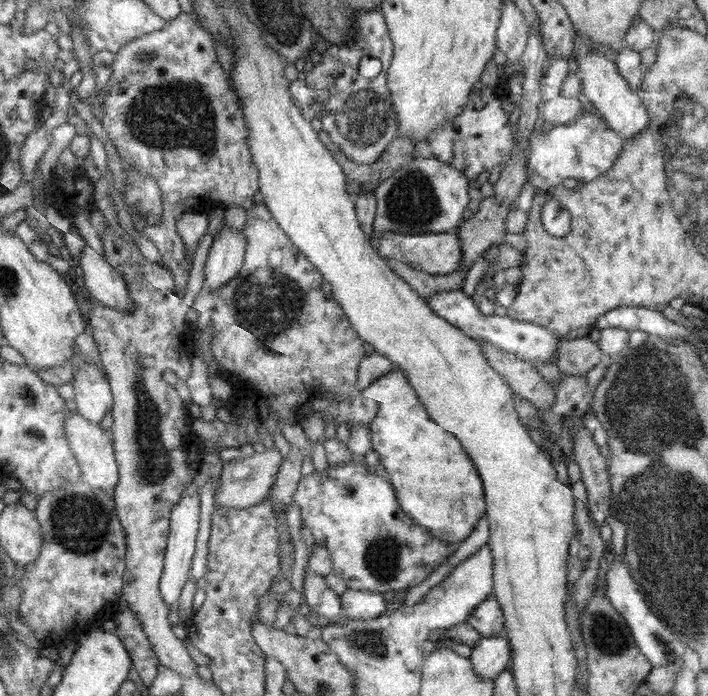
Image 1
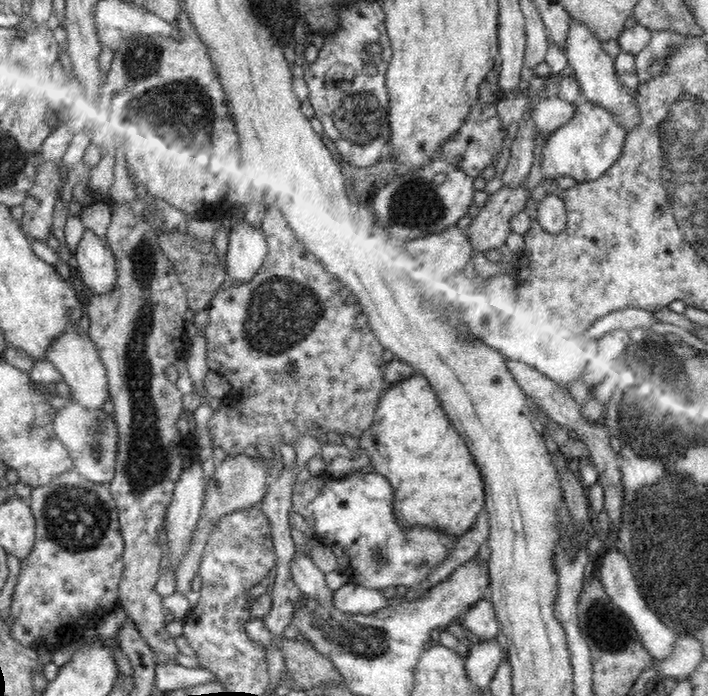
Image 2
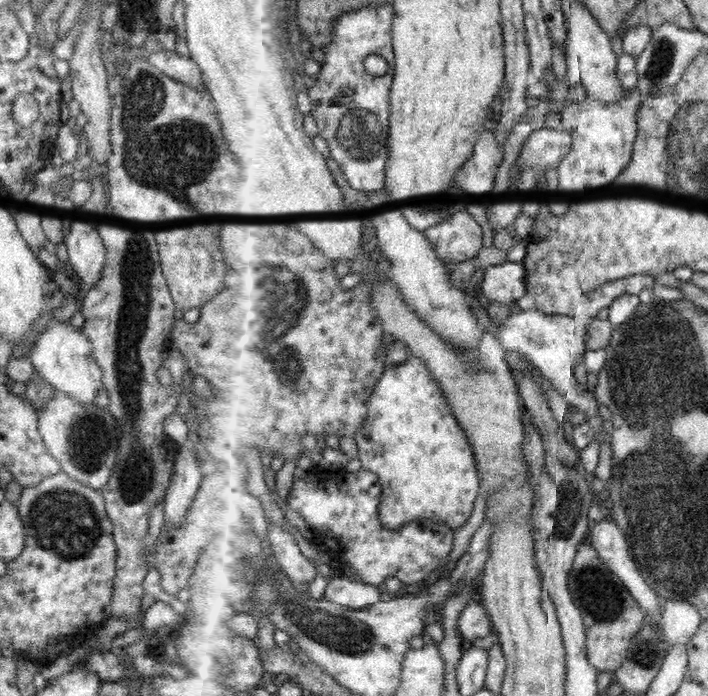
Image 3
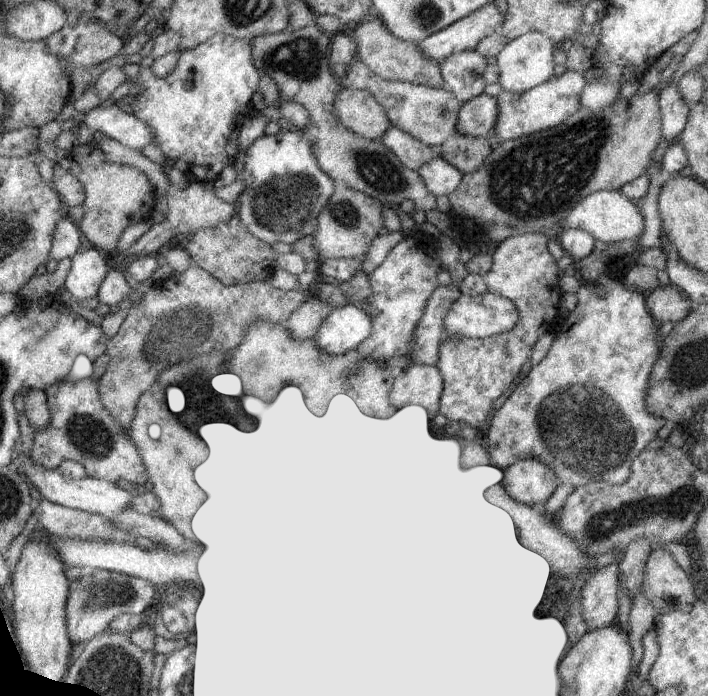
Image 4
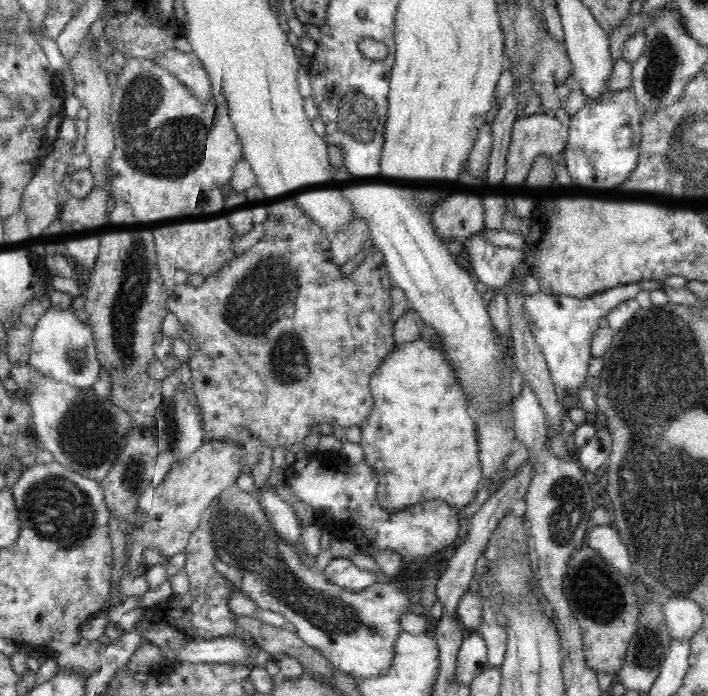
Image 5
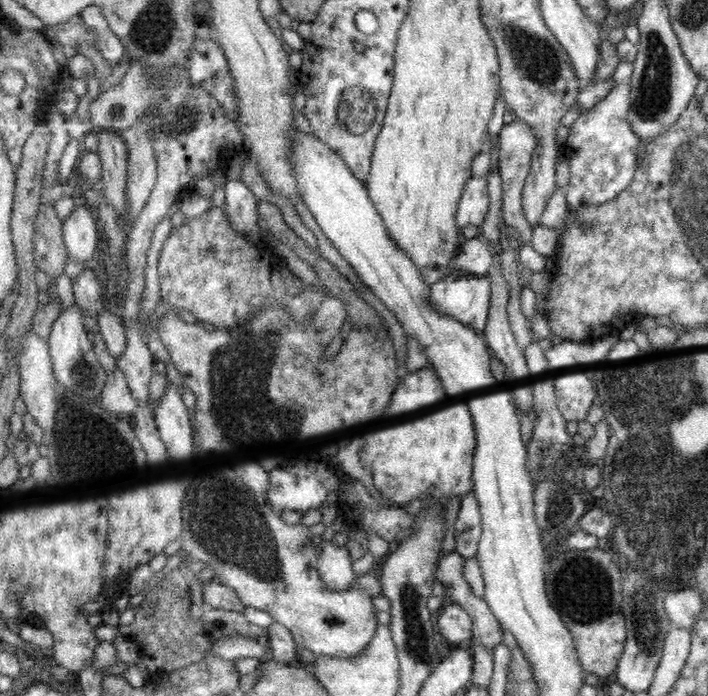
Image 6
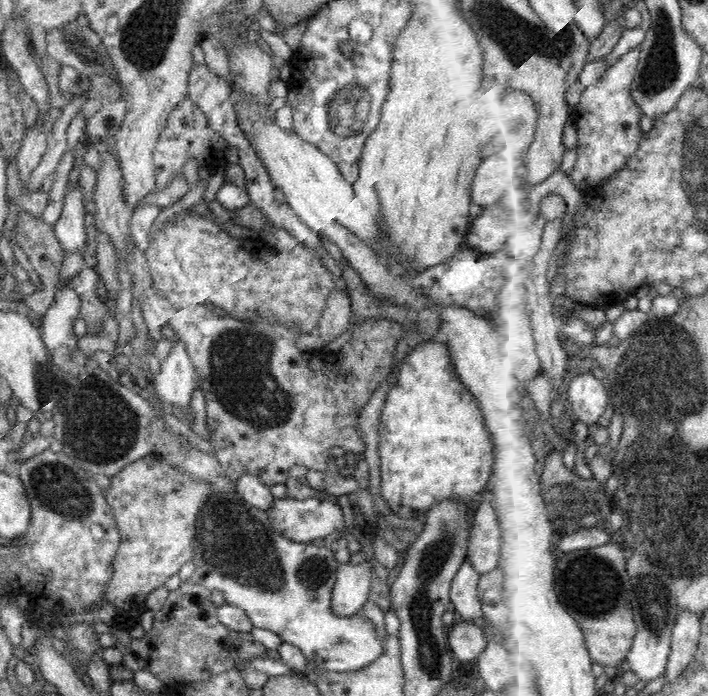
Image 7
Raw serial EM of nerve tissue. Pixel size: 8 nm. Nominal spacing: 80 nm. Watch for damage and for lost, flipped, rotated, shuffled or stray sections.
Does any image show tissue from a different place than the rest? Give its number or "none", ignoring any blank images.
4

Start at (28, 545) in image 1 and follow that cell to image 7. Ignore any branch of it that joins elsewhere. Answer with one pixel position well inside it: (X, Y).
(4, 499)

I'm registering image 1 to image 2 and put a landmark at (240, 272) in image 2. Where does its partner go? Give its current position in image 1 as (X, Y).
(223, 264)

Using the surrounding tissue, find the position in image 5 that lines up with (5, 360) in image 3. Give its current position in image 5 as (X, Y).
(3, 355)

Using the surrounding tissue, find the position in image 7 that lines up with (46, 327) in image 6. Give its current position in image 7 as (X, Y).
(33, 320)

